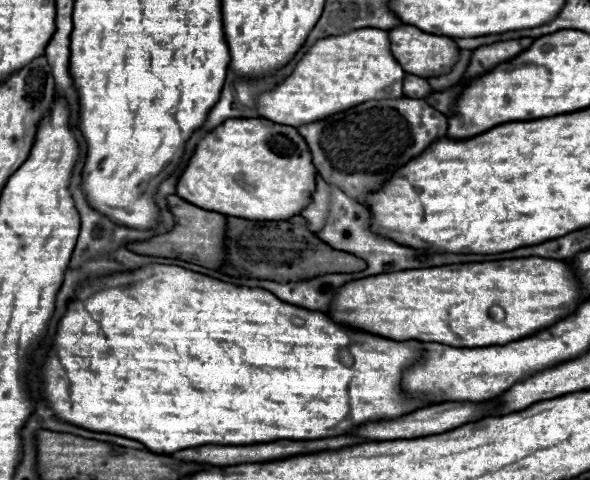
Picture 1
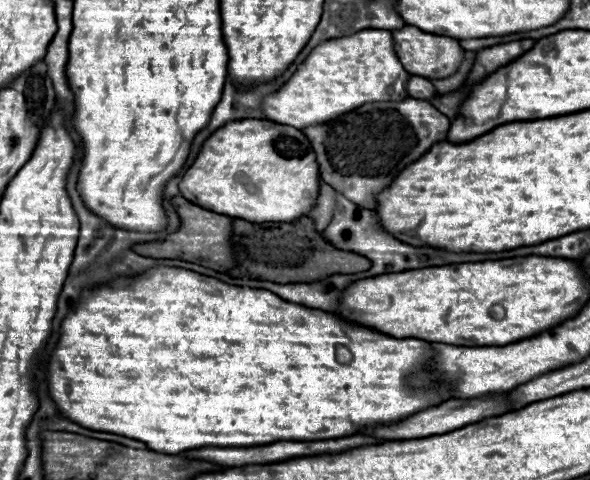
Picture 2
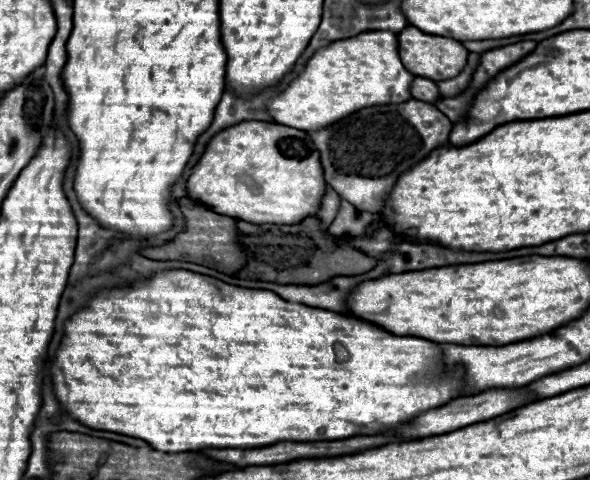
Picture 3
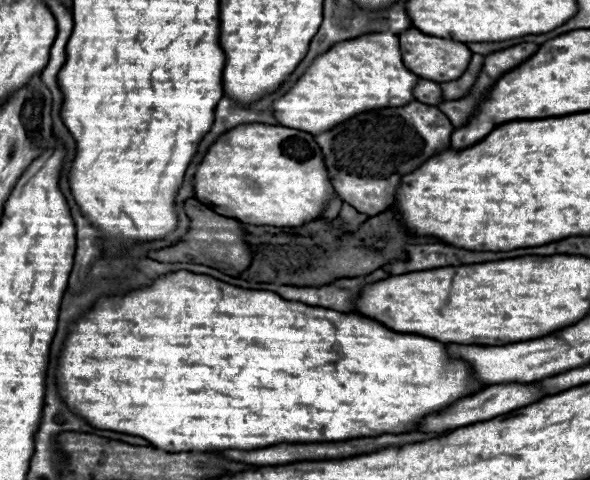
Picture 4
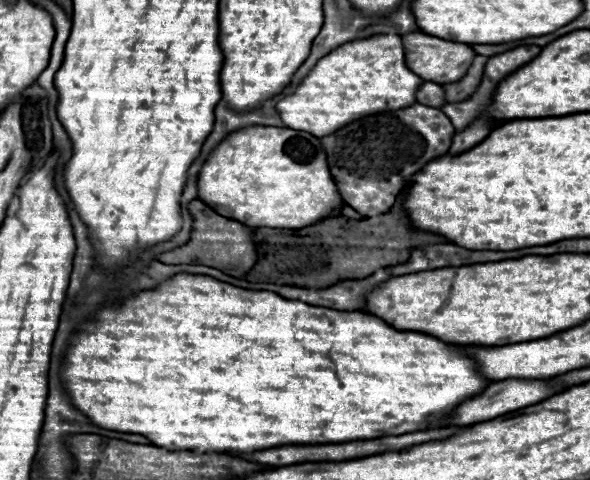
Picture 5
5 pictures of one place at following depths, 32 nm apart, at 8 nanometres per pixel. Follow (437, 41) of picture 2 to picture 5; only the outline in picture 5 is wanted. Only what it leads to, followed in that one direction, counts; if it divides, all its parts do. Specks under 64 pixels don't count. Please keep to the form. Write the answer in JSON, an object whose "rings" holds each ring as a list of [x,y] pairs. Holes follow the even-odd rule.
{"rings":[[[408,34],[402,36],[404,42],[404,52],[406,52],[406,64],[412,72],[416,72],[422,80],[426,82],[436,82],[436,84],[448,84],[448,82],[458,82],[462,76],[466,76],[476,52],[462,42],[450,42],[442,40],[430,34]]]}

